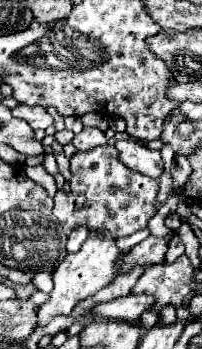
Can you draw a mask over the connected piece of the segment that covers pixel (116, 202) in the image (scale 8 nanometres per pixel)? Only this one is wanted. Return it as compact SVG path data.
M114 146L76 152L70 158L70 166L70 192L54 196L54 216L66 234L70 234L76 226L86 224L92 234L110 234L112 238L130 236L138 230L144 230L148 220L156 214L154 200L160 190L160 180L152 180L150 176L124 168Z

